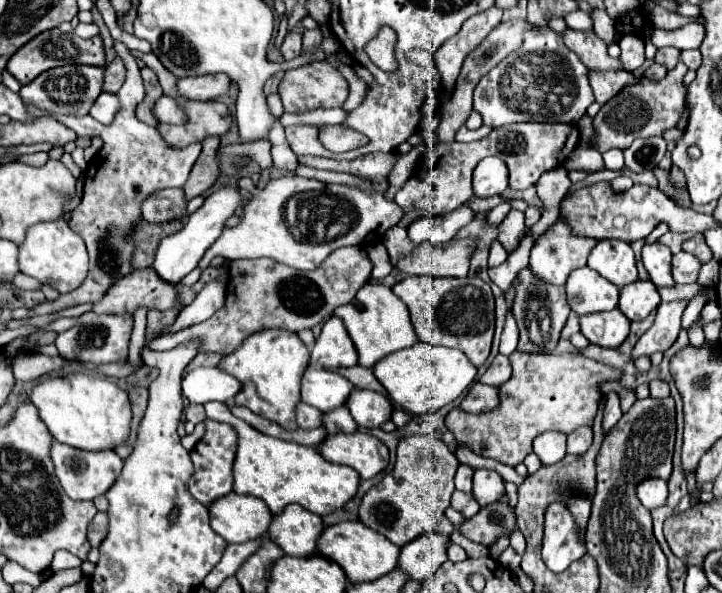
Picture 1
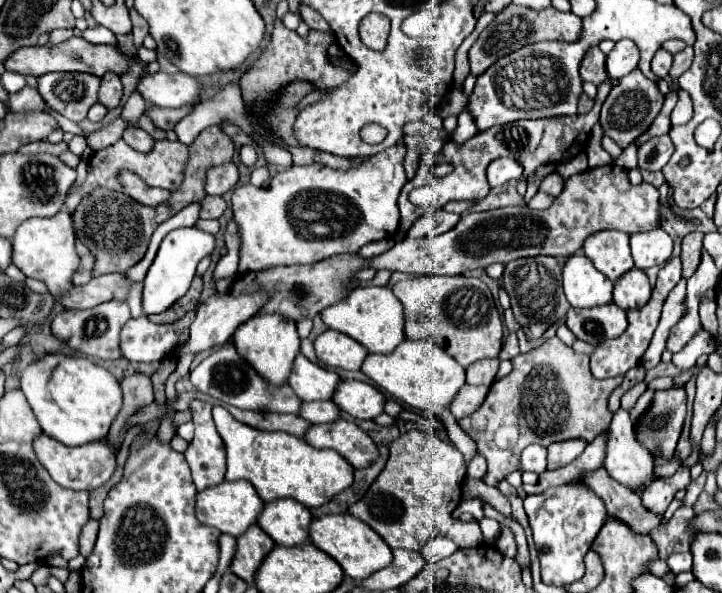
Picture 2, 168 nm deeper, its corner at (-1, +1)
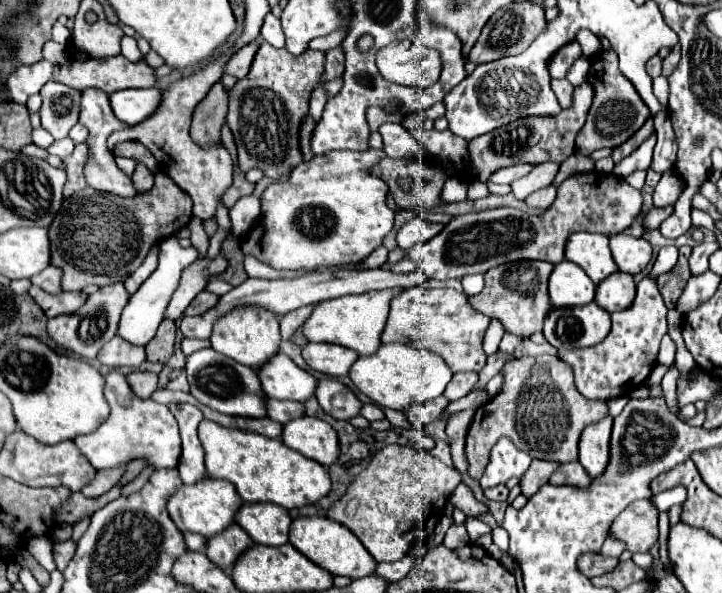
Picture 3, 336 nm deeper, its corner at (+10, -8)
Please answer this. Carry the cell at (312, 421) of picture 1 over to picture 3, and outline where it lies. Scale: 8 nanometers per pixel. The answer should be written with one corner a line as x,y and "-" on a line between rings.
209,347
209,349
201,349
201,351
187,355
185,373
187,373
189,387
191,387
191,395
203,405
219,413
233,415
233,417
265,415
265,393
261,389
261,383
257,381
255,369
241,365

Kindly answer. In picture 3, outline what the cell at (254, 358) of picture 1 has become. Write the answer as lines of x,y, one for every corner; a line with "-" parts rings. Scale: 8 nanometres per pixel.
239,305
231,313
215,321
209,341
217,353
227,355
237,363
249,365
251,369
259,369
261,363
265,363
269,357
273,357
279,351
279,343
281,343
279,319
269,309
263,309
257,305

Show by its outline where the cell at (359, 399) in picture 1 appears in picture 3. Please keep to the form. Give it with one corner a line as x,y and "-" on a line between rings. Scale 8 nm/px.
325,377
325,379
317,381
315,397
317,397
319,405
325,409
325,413
329,413
335,419
349,421
351,417
359,415
361,401
355,397
355,393
349,387
345,387
337,379

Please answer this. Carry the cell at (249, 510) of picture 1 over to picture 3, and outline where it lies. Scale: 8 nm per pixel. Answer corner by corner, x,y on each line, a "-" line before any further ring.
203,477
201,481
197,481
197,485
181,485
181,489
177,489
177,493
169,499
167,511
173,523
177,525
177,529
201,533
203,537
213,537
215,533
219,533
221,529
233,523
233,517
241,505
243,501
241,497
237,497
233,483
225,479

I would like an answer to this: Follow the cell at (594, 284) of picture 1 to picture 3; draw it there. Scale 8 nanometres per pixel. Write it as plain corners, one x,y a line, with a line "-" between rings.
565,259
549,275
549,297
555,307
585,305
595,299
595,283
579,265

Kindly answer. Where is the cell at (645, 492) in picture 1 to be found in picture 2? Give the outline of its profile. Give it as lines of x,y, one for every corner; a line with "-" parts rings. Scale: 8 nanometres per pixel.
618,410
608,426
608,446
604,468
620,484
638,492
644,484
654,480
656,462
632,436
632,420
626,410

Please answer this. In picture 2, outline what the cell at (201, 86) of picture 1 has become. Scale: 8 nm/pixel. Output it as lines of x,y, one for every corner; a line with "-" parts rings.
156,72
144,76
136,90
144,96
146,102
152,102
154,106
182,108
200,98
202,84
184,72
176,72
176,74

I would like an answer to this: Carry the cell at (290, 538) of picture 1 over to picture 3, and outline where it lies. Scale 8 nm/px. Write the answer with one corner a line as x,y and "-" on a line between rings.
243,503
235,515
235,523
241,525
255,543
277,547
289,541
291,517
281,505

